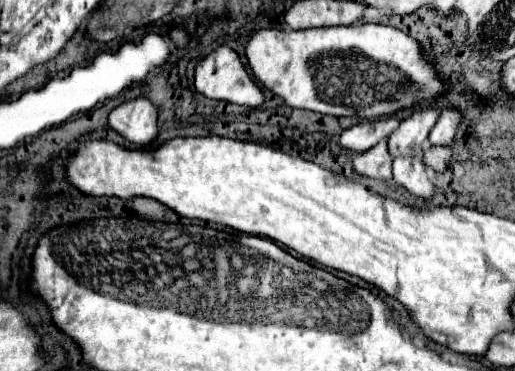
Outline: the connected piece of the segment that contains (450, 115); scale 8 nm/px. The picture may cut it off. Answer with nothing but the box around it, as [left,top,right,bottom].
[430,110,462,144]

